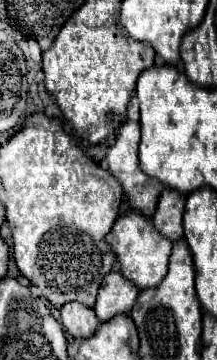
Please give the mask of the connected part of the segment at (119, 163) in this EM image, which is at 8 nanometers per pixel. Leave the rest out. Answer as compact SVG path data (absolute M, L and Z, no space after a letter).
M126 119L122 123L120 131L118 131L116 143L108 149L106 161L108 161L108 169L112 171L112 175L122 183L124 193L128 195L128 201L130 201L132 209L140 211L146 217L152 217L154 211L156 211L156 203L158 203L158 197L160 197L164 185L158 179L146 175L140 169L140 163L138 163L138 145L140 145L140 123L138 121L132 121L132 119Z

